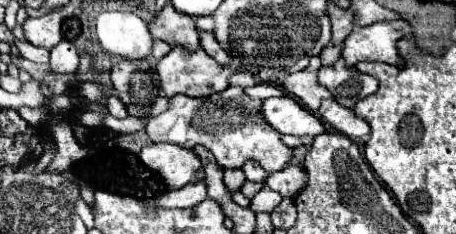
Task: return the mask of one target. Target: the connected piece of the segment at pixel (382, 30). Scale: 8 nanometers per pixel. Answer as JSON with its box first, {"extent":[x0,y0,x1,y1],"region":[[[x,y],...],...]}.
{"extent":[342,20,414,66],"region":[[[394,20],[394,22],[376,22],[372,26],[354,30],[344,40],[344,52],[342,58],[346,64],[358,64],[358,62],[388,62],[394,66],[404,66],[402,56],[398,54],[396,42],[404,36],[412,36],[414,30],[406,20]]]}

